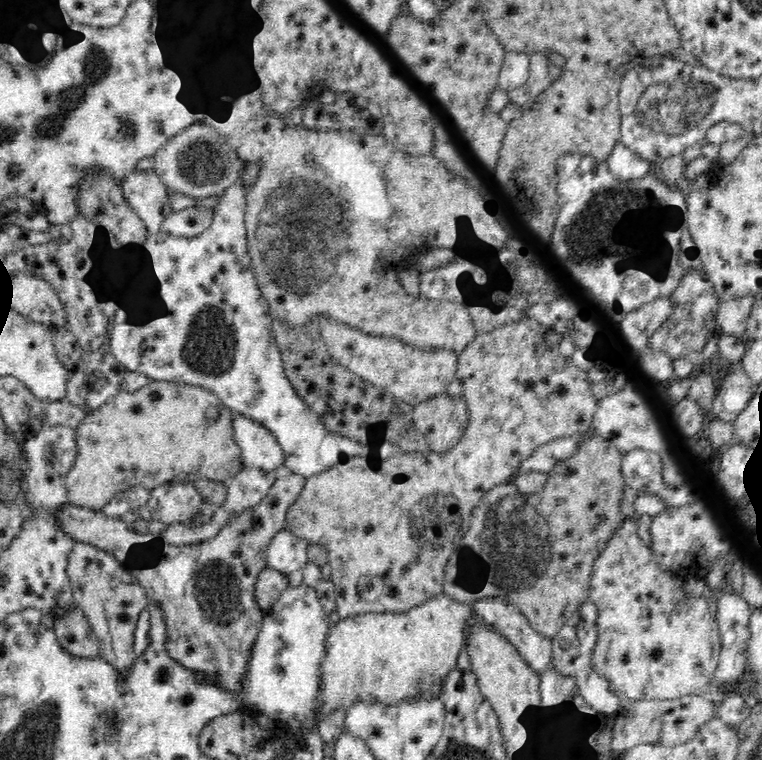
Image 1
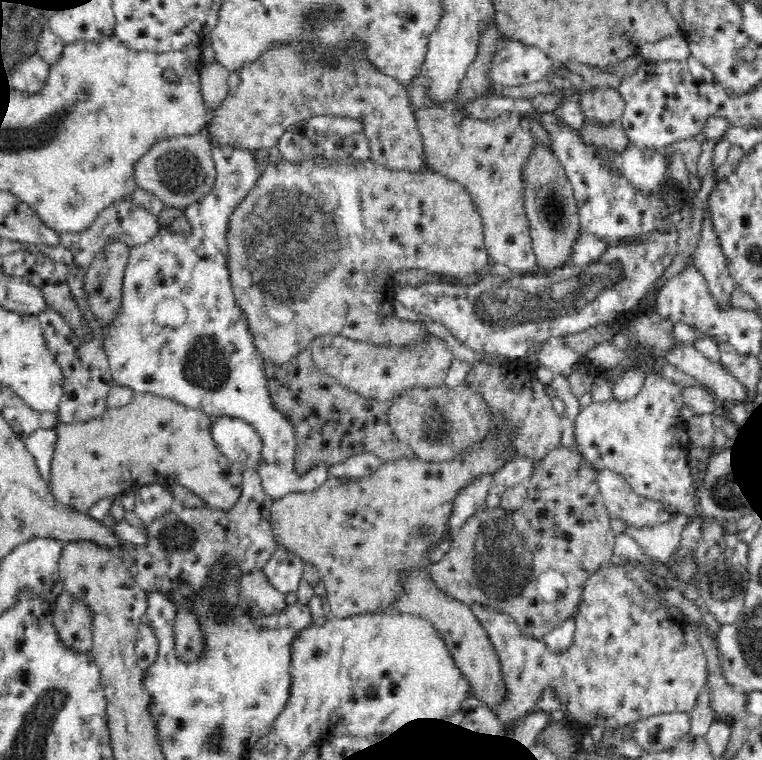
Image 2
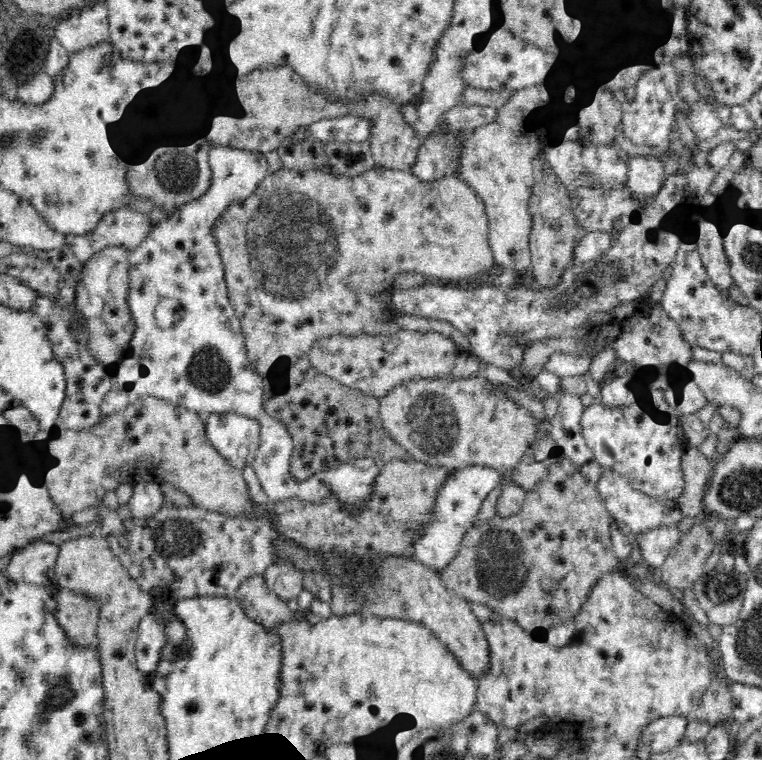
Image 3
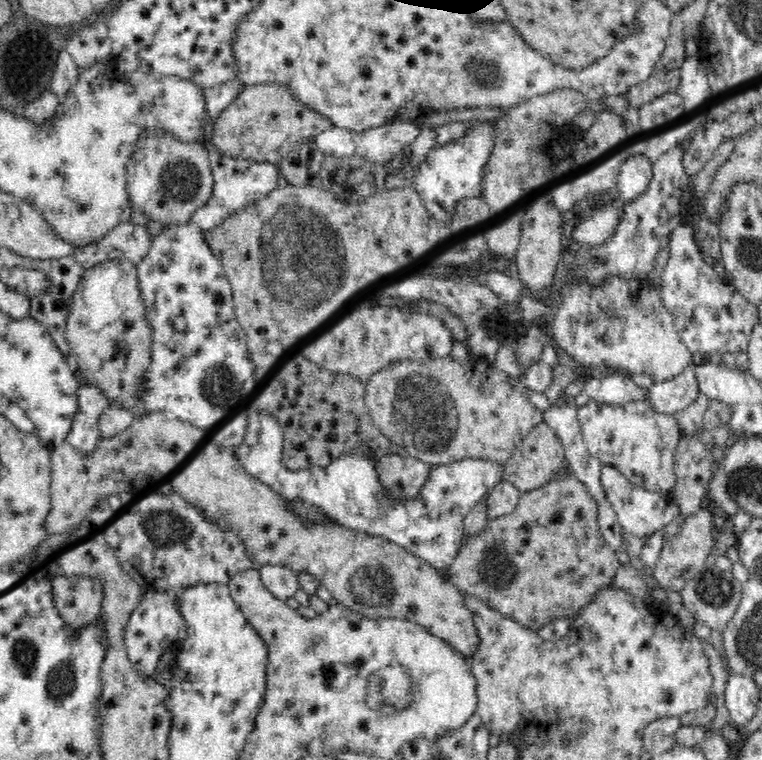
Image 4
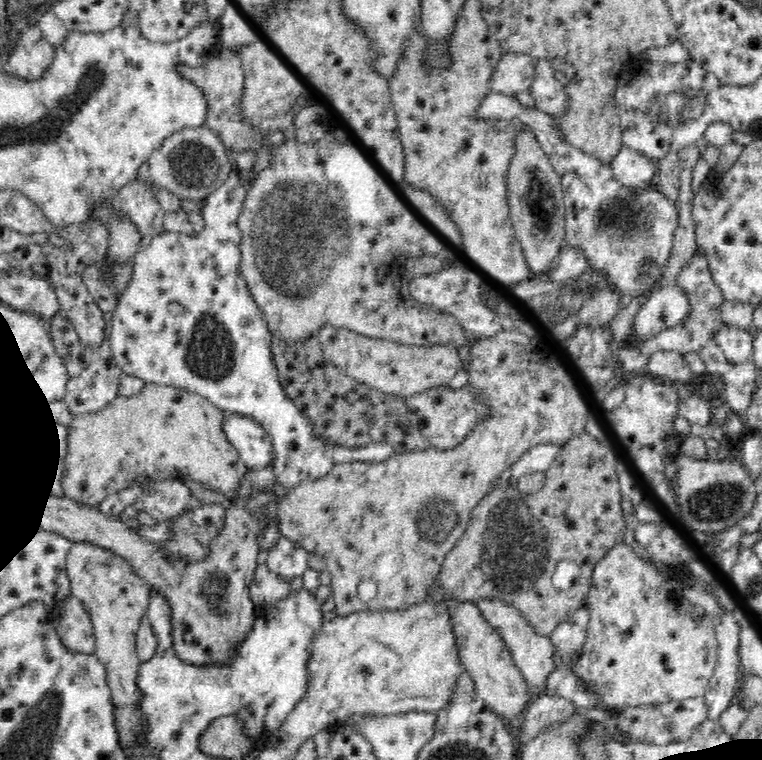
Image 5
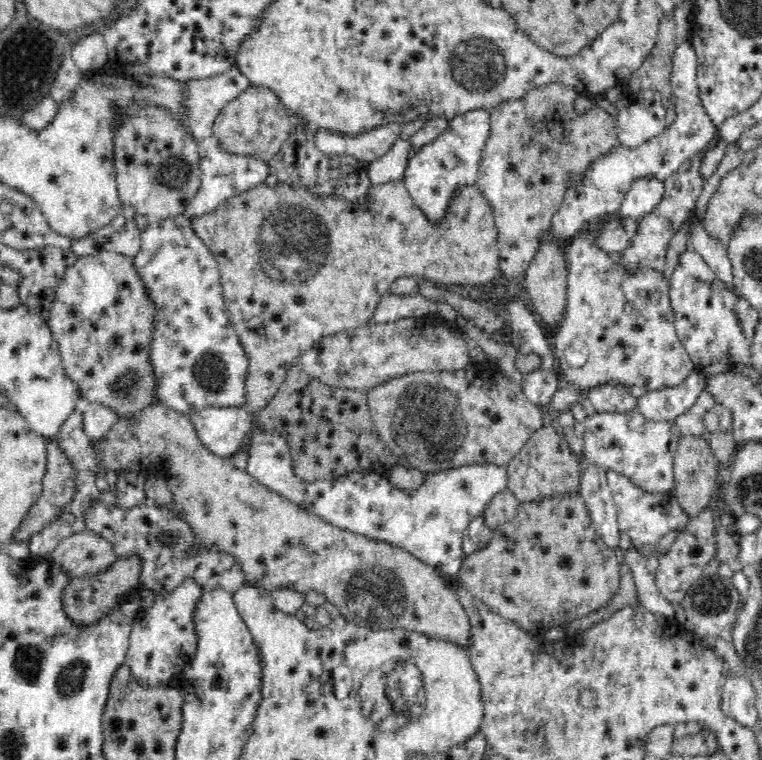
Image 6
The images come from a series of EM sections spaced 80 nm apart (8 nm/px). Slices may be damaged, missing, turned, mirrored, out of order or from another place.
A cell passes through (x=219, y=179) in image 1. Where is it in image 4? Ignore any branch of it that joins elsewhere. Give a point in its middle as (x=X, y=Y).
(x=168, y=178)

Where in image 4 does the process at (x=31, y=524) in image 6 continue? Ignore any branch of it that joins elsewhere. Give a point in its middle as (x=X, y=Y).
(x=373, y=576)

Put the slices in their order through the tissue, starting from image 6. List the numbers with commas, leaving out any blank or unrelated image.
6, 4, 3, 2, 5, 1

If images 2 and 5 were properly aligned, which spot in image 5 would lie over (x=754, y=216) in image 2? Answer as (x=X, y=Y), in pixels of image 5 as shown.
(x=746, y=223)

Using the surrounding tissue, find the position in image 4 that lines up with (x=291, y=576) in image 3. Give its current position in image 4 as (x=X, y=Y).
(x=285, y=568)

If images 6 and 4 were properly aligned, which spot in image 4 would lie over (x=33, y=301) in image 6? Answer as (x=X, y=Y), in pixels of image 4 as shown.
(x=39, y=310)

